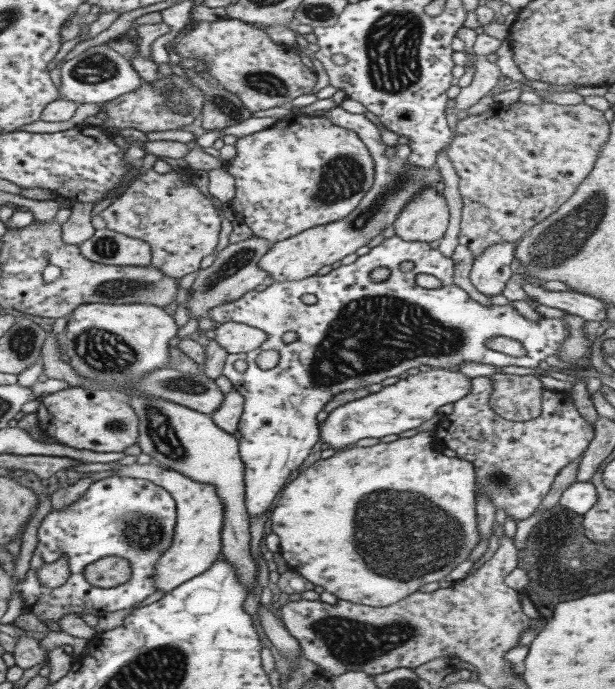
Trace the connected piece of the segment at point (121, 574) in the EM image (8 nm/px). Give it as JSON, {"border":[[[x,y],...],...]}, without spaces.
{"border":[[[105,556],[86,567],[88,582],[98,588],[112,588],[124,584],[130,574],[129,560],[121,556]]]}

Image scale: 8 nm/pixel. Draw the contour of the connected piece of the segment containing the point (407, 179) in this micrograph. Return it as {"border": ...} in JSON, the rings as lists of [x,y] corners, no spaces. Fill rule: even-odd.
{"border":[[[336,105],[328,109],[325,114],[334,124],[354,131],[360,140],[367,146],[375,162],[375,182],[370,190],[362,197],[358,206],[342,220],[336,220],[330,224],[314,226],[291,236],[286,240],[271,244],[268,252],[262,256],[259,267],[268,272],[268,276],[274,282],[286,282],[287,280],[302,280],[316,275],[322,266],[334,264],[356,252],[358,248],[366,245],[371,238],[381,234],[381,231],[393,224],[399,212],[413,201],[416,193],[424,187],[434,187],[441,180],[444,182],[438,167],[421,168],[409,164],[396,155],[390,159],[384,155],[386,145],[380,137],[380,130],[364,114],[352,114]]]}

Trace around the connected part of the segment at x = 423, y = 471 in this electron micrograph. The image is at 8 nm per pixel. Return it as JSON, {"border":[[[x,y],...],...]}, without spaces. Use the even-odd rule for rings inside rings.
{"border":[[[426,430],[420,432],[412,438],[399,438],[394,442],[380,442],[368,448],[352,446],[348,449],[336,452],[330,458],[319,459],[306,470],[303,470],[298,477],[290,480],[288,484],[279,492],[282,494],[272,510],[272,532],[279,536],[279,552],[287,562],[290,570],[301,574],[308,582],[322,586],[326,592],[335,594],[339,600],[347,600],[354,604],[364,604],[373,607],[386,607],[397,603],[400,599],[406,598],[409,594],[418,591],[421,586],[428,582],[439,582],[448,576],[458,564],[467,560],[470,552],[476,548],[481,536],[478,528],[478,516],[476,516],[477,485],[475,466],[467,460],[458,457],[448,457],[438,453],[430,447],[434,440],[434,431]],[[378,490],[378,518],[376,518],[376,508],[372,500]]]}

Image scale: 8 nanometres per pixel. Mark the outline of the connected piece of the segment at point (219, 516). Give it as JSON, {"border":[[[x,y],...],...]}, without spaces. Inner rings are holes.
{"border":[[[133,459],[120,463],[111,463],[111,467],[106,470],[106,476],[130,476],[134,478],[151,480],[154,484],[159,487],[165,488],[175,500],[176,504],[176,526],[175,533],[173,536],[172,544],[170,548],[158,559],[155,568],[155,584],[153,584],[157,591],[168,591],[174,590],[174,588],[180,586],[183,582],[189,581],[190,579],[206,572],[209,568],[212,568],[214,562],[221,556],[221,548],[223,547],[221,534],[223,529],[224,519],[224,504],[223,500],[218,496],[215,491],[214,485],[206,483],[198,483],[197,480],[192,480],[189,476],[183,475],[181,472],[167,469],[162,465],[156,464],[139,464]]]}

